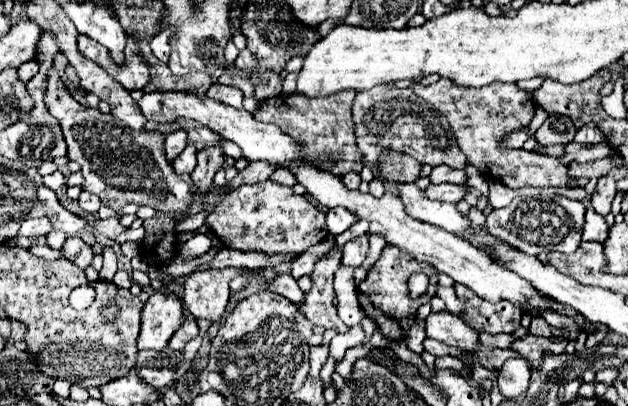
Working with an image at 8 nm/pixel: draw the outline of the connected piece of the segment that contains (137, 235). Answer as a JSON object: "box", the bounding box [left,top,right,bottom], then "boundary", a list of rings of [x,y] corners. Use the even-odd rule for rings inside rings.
{"box":[111,227,145,244],"boundary":[[[140,227],[137,229],[128,230],[126,233],[120,236],[111,238],[111,240],[117,242],[118,244],[122,244],[125,241],[140,242],[143,239],[143,236],[145,236],[145,229]]]}

